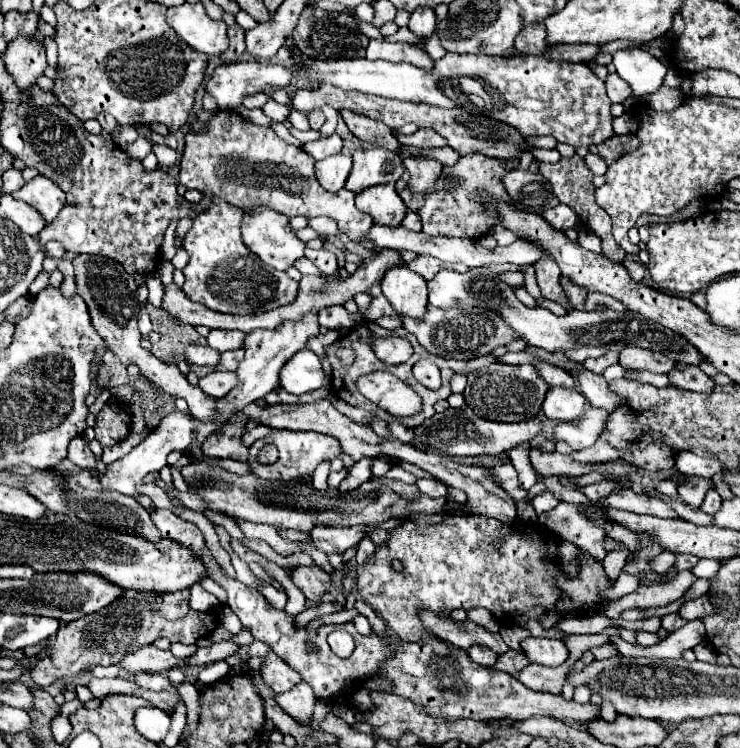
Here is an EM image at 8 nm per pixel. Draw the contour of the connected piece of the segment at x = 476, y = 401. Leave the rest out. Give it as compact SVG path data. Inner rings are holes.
M490 364L468 376L468 386L464 390L464 398L466 398L466 404L478 416L482 416L486 420L522 422L522 420L536 418L540 414L546 392L548 392L548 384L542 380L542 376L534 364L520 364L520 366ZM538 382L540 382L540 402L538 402Z

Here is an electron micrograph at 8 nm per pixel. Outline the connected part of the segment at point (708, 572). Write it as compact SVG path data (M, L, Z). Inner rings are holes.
M700 560L700 562L696 562L696 566L690 572L696 578L712 578L714 572L718 572L718 564L720 564L720 560Z

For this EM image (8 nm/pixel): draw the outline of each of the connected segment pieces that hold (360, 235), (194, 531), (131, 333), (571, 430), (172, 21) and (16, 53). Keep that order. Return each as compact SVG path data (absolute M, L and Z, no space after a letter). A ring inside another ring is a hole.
M218 110L206 122L204 132L190 130L186 134L184 156L180 160L180 184L188 190L218 196L228 204L246 210L260 204L278 210L288 218L328 216L336 220L340 232L344 232L352 242L360 242L364 248L374 248L374 244L366 240L372 220L356 210L352 192L326 192L320 182L316 182L314 158L310 154L284 142L270 128L258 126L232 110Z
M160 508L152 510L150 516L164 538L170 538L182 544L204 558L212 574L212 580L216 580L228 592L228 606L240 618L242 626L254 636L254 640L268 644L276 656L286 660L290 668L294 668L308 684L312 684L314 694L320 700L332 702L332 696L334 700L336 696L342 696L342 694L348 696L348 690L350 694L354 694L360 686L364 686L368 680L376 680L378 676L392 684L392 694L408 698L418 710L424 710L426 714L438 716L444 720L472 718L472 720L488 722L492 718L502 718L502 716L510 716L516 720L526 720L530 716L550 716L558 720L594 720L600 716L600 706L594 706L590 702L578 704L576 700L566 700L560 694L554 696L546 692L534 692L526 688L518 678L506 672L474 664L468 658L466 650L446 644L444 640L438 640L436 636L426 636L424 642L400 642L398 644L400 638L390 634L390 640L396 644L396 650L390 650L384 638L380 638L376 632L372 632L370 636L360 634L354 628L354 622L324 624L324 626L318 626L316 634L312 636L308 628L296 626L294 616L270 606L268 600L258 590L248 588L242 582L224 576L222 568L212 558L212 552L206 548L202 532L198 530L196 524L184 522L174 512L160 510ZM336 628L344 628L346 632L350 632L350 636L356 642L354 654L346 660L338 658L326 642L326 636Z
M78 254L74 260L74 274L76 274L76 292L82 296L82 300L88 306L90 312L90 320L94 330L106 340L108 350L112 350L120 362L124 366L128 364L136 364L140 368L140 374L146 376L150 382L154 382L158 388L162 388L164 392L176 396L176 398L184 398L188 402L190 414L200 420L206 422L210 420L210 416L214 414L214 398L206 396L198 386L190 386L188 380L180 374L178 366L166 366L162 364L158 358L154 358L148 350L144 350L140 346L140 330L136 324L138 312L140 312L140 304L136 300L136 282L134 276L130 276L128 272L124 272L122 266L118 266L114 260L106 258L106 256L92 256L92 254Z
M586 408L586 412L580 416L574 424L558 424L554 428L554 438L564 440L570 444L572 450L582 450L592 446L600 434L604 432L608 420L608 412L600 408Z
M180 4L174 8L168 8L166 22L182 36L186 44L190 44L194 50L204 52L208 56L218 56L228 48L228 36L226 36L226 24L222 20L212 20L204 4Z
M14 40L8 44L8 50L2 54L6 62L6 72L14 78L18 90L28 90L46 70L46 52L34 40Z

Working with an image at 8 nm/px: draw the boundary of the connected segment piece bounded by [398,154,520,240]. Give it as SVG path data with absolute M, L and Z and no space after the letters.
M482 154L460 156L454 166L444 166L442 176L436 180L434 192L414 192L410 186L400 190L400 198L406 208L422 218L422 232L428 236L448 236L448 238L470 238L478 240L492 230L498 216L488 210L488 202L502 200L512 206L512 200L502 184L502 176L520 164L518 158L496 160Z

